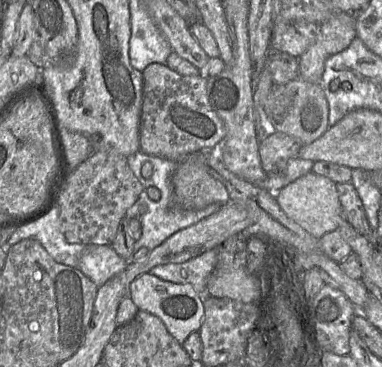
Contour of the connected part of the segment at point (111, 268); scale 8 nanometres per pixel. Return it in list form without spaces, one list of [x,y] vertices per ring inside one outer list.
[[[86,244],[78,268],[101,287],[129,264],[115,252],[112,245]]]

